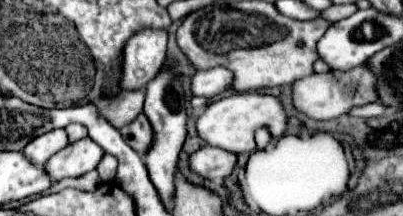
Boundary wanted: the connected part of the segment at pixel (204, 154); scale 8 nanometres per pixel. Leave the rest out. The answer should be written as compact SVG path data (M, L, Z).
M202 147L188 157L188 167L204 179L224 179L232 173L236 165L236 155L218 147Z

